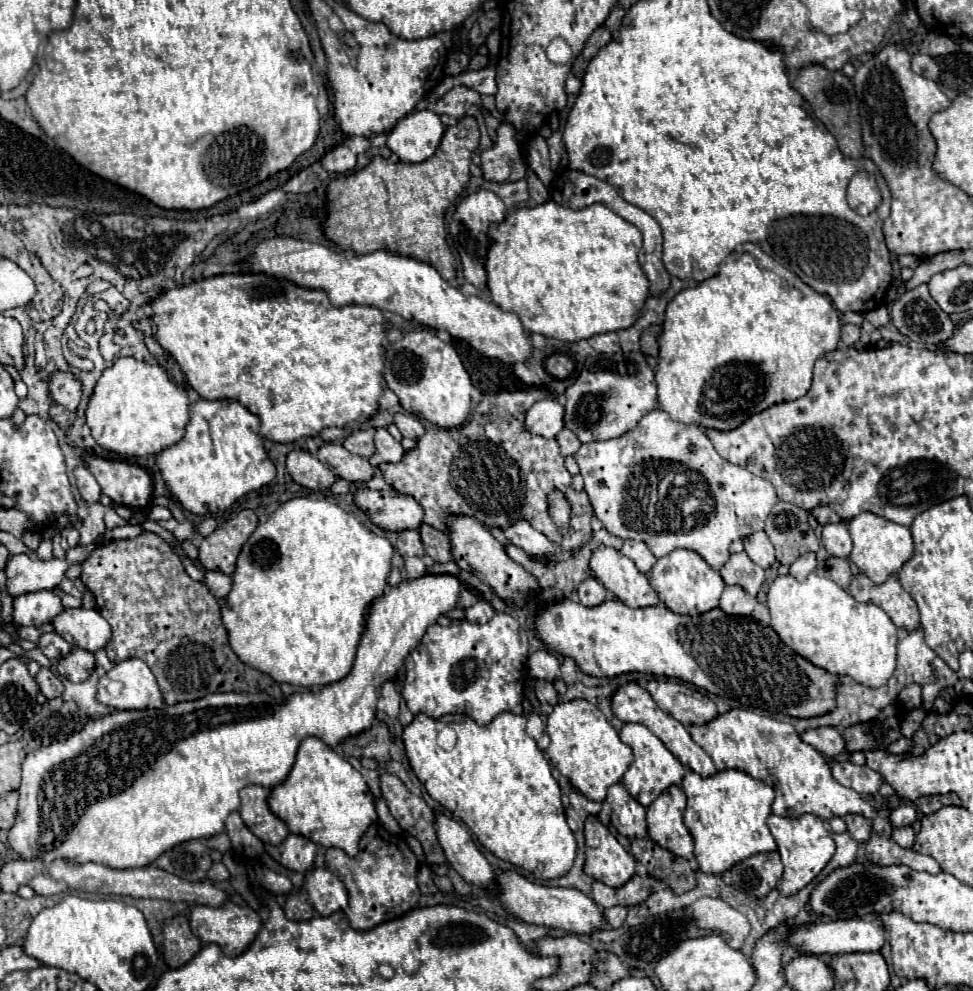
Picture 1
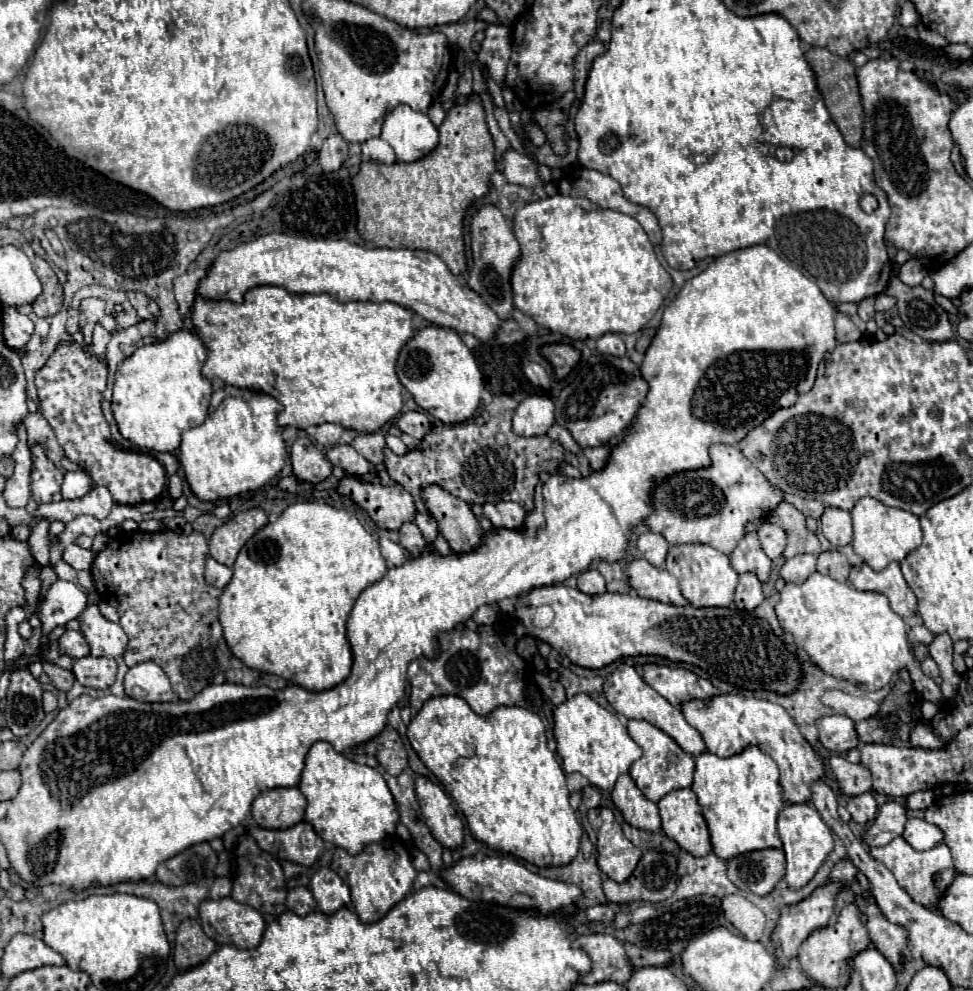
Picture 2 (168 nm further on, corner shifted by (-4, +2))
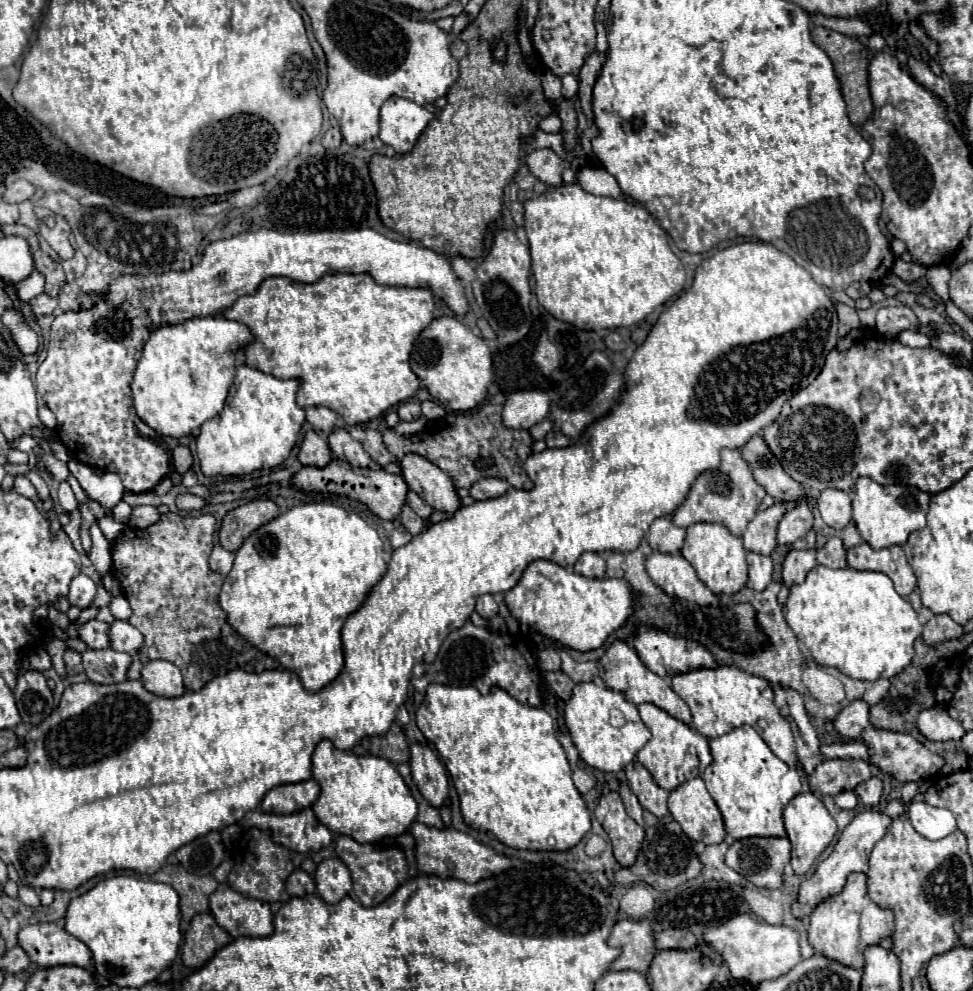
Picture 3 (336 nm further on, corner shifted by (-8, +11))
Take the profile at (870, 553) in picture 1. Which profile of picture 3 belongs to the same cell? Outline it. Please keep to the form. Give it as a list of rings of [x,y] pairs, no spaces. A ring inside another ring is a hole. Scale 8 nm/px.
[[[858,478],[852,498],[854,524],[872,548],[890,548],[894,544],[902,546],[914,530],[922,530],[926,526],[926,510],[930,496],[920,490],[908,488],[908,494],[900,486],[880,486],[870,478]]]

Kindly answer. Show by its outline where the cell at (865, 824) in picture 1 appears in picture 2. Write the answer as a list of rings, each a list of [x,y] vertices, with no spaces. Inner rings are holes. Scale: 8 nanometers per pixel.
[[[862,793],[862,795],[850,797],[846,809],[850,811],[852,819],[860,825],[866,825],[876,817],[876,801],[874,801],[872,793]]]

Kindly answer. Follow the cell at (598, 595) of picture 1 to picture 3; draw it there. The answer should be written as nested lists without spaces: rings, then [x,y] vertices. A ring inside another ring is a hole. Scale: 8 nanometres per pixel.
[[[584,552],[578,562],[574,564],[574,572],[582,574],[586,578],[604,578],[606,574],[606,562],[600,554],[594,552]]]

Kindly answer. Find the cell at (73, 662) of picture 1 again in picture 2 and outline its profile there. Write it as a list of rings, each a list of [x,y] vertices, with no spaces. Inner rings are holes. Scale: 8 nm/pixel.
[[[82,657],[74,661],[74,675],[84,687],[92,689],[108,689],[116,679],[116,661],[106,657]]]

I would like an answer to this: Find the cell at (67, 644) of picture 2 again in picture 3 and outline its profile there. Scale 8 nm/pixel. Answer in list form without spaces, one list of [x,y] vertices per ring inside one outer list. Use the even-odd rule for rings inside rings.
[[[88,620],[86,624],[78,626],[78,638],[86,642],[88,648],[108,648],[108,624],[98,620]]]

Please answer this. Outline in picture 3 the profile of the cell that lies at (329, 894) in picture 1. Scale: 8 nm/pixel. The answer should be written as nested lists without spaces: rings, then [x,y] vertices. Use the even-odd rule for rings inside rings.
[[[328,858],[318,864],[314,874],[316,892],[328,904],[338,904],[352,890],[352,876],[340,858]]]

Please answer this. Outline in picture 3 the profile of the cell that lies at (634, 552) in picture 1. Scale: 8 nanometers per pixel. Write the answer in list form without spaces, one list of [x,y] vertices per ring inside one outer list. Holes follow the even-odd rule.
[[[656,518],[650,524],[646,538],[648,538],[648,544],[652,550],[664,552],[664,554],[674,554],[674,552],[680,552],[684,536],[686,536],[686,530],[674,526],[672,520]]]

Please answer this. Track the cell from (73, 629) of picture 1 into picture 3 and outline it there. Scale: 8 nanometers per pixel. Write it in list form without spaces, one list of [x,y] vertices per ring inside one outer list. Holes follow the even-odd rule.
[[[114,620],[110,624],[108,636],[110,636],[110,646],[114,650],[126,652],[126,654],[136,654],[144,642],[140,630],[124,620]]]

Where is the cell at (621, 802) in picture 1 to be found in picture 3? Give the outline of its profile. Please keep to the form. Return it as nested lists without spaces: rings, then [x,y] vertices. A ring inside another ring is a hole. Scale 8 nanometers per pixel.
[[[636,760],[630,762],[624,768],[624,772],[626,772],[628,788],[636,794],[636,798],[642,804],[642,808],[646,808],[648,812],[652,812],[658,818],[668,816],[668,806],[666,806],[668,792],[654,784],[650,772],[640,762],[636,762]]]

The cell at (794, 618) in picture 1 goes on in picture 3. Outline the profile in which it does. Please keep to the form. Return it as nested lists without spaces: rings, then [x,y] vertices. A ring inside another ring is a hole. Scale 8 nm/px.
[[[816,566],[808,572],[802,584],[790,588],[786,600],[786,622],[794,634],[806,644],[812,658],[820,666],[834,666],[854,680],[876,682],[878,678],[892,678],[902,672],[914,656],[914,640],[922,634],[922,624],[910,602],[892,586],[892,580],[880,572],[860,572],[854,568],[832,570],[828,566]]]

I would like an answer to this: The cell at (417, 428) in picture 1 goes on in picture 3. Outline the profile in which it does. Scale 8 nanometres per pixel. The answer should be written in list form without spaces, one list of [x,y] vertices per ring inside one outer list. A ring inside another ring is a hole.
[[[402,402],[402,404],[398,406],[398,416],[400,416],[400,420],[404,420],[404,422],[412,422],[412,420],[416,420],[420,414],[422,414],[420,402]]]

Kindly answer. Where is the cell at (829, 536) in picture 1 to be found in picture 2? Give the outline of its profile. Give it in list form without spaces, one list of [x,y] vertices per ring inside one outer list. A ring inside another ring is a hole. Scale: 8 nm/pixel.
[[[826,507],[824,515],[820,517],[820,529],[834,547],[842,547],[852,541],[852,519],[844,509]]]

